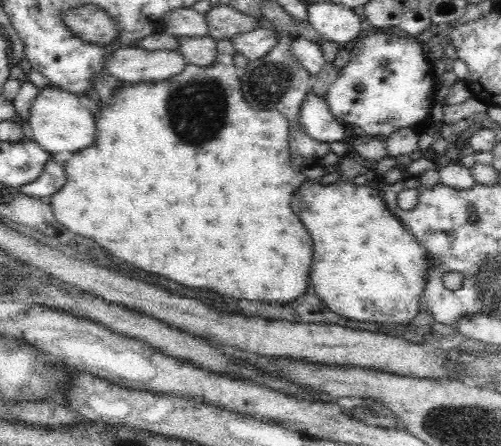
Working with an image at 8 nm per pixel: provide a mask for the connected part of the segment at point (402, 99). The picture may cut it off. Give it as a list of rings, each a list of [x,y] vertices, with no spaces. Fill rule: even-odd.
[[[378,30],[364,40],[356,40],[350,62],[338,70],[338,80],[330,86],[326,102],[342,124],[360,126],[368,138],[388,138],[400,128],[420,130],[430,122],[430,108],[436,102],[436,74],[418,40],[400,38],[392,30]],[[386,60],[382,68],[380,62]]]

